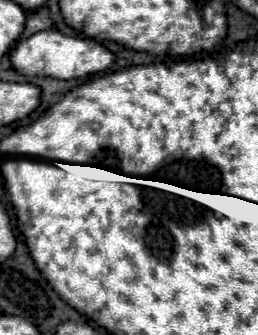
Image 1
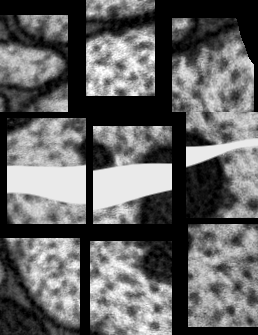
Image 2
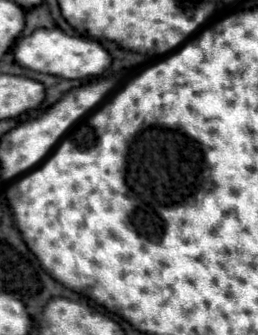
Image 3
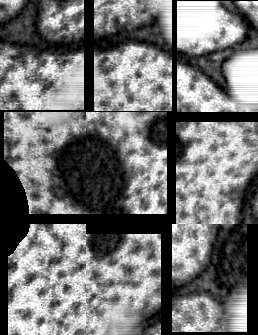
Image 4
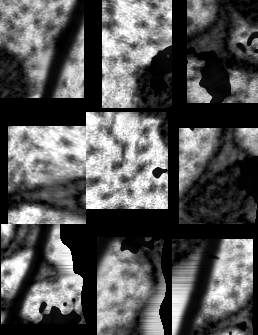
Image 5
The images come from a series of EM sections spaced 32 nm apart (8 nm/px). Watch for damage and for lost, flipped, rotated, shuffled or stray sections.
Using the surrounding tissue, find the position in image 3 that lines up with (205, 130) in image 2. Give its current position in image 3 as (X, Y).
(189, 122)

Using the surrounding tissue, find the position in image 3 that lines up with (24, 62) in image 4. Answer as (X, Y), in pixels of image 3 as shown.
(212, 40)

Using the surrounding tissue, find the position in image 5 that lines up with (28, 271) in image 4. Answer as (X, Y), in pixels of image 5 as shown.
(89, 175)

